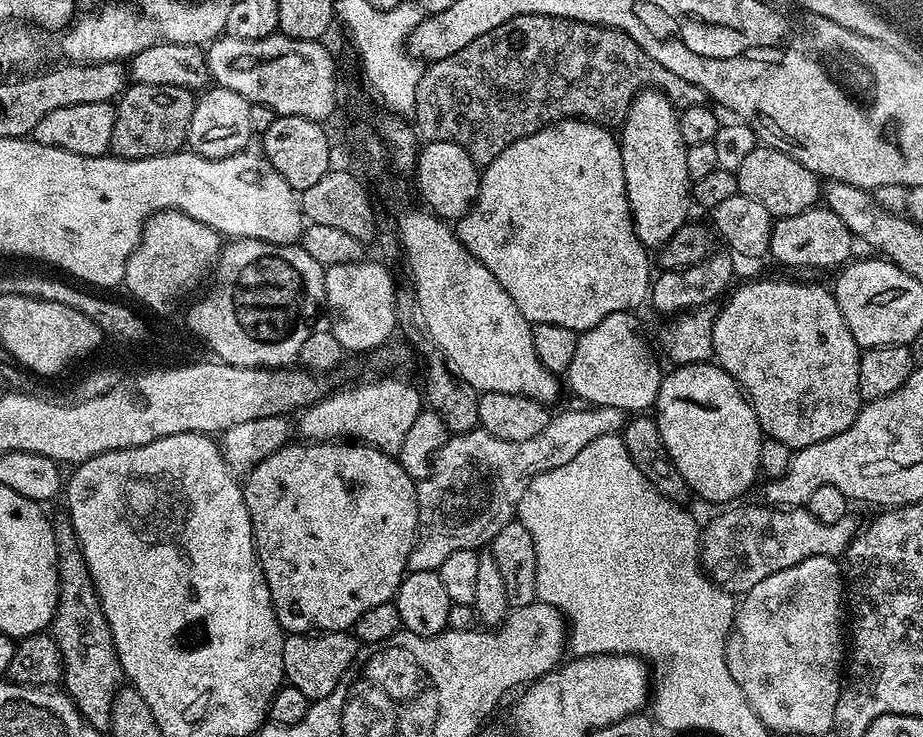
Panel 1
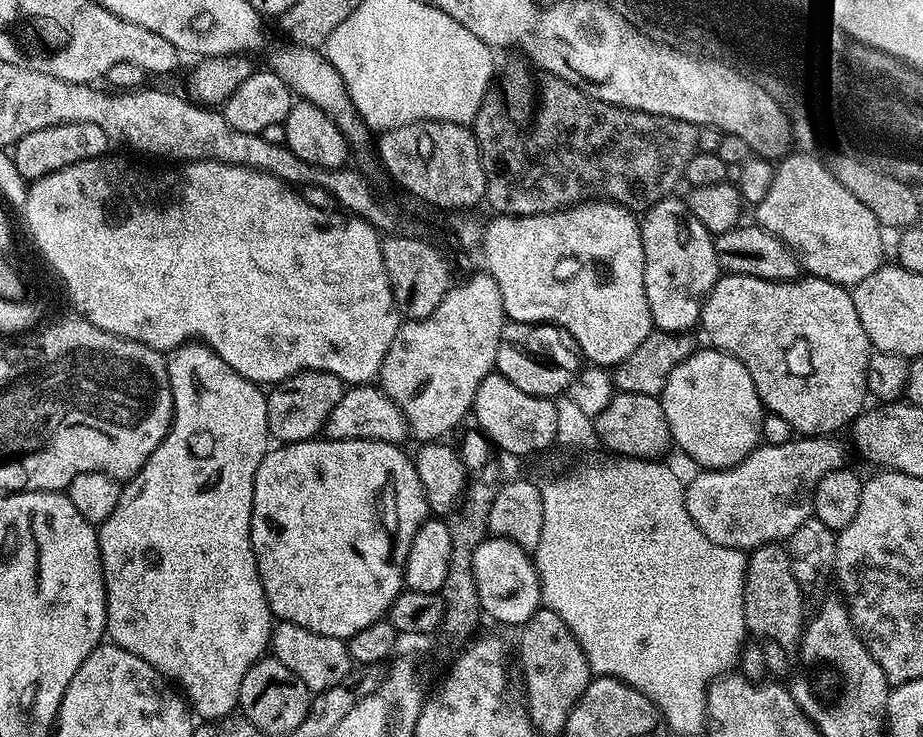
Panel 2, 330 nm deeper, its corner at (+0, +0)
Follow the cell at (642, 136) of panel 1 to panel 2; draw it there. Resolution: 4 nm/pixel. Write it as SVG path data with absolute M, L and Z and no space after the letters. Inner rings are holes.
M665 198L657 204L652 205L643 213L642 219L639 221L640 238L642 240L642 254L644 255L644 293L646 294L646 302L650 306L650 314L652 315L652 323L661 332L675 332L677 334L687 333L688 328L696 328L700 323L700 311L704 308L704 299L710 294L710 290L715 286L717 280L720 279L722 273L720 263L714 254L714 236L713 233L706 230L706 226L702 226L702 222L698 222L698 218L694 218L688 213L687 203L683 199L672 200L676 198Z

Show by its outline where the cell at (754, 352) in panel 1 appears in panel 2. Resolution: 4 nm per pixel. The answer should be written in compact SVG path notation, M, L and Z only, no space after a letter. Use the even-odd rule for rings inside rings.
M721 275L715 286L710 290L710 294L704 299L704 308L700 311L699 327L704 328L704 336L709 345L718 352L725 352L742 362L754 378L754 390L758 390L758 398L764 404L768 412L778 414L778 418L786 418L790 422L793 433L805 436L826 436L831 437L836 434L839 428L847 429L852 421L865 411L866 397L868 396L868 387L866 386L866 366L868 358L872 355L874 349L866 330L862 330L862 318L858 318L858 310L852 301L851 291L843 284L835 284L829 280L820 280L816 276L807 278L797 278L795 280L763 280L753 276L729 276Z

